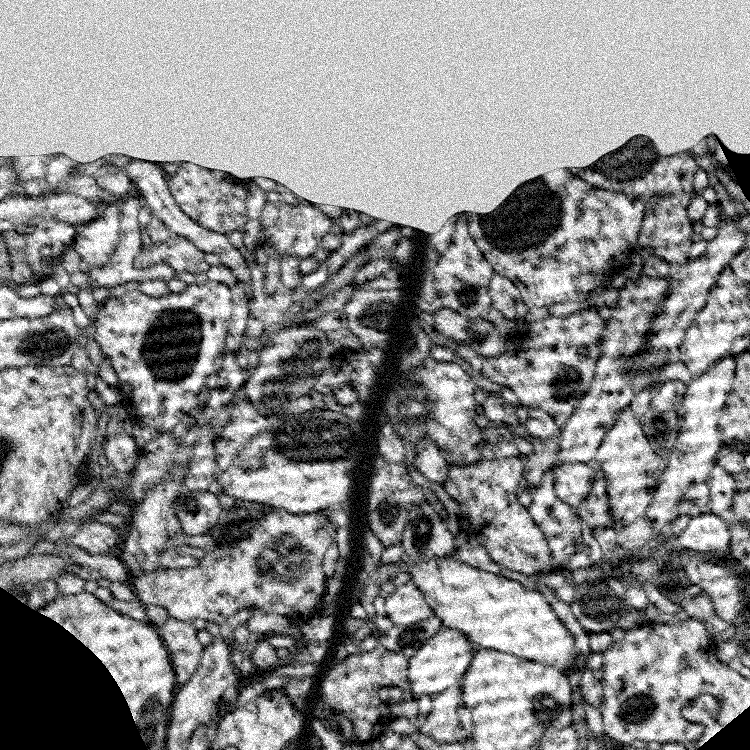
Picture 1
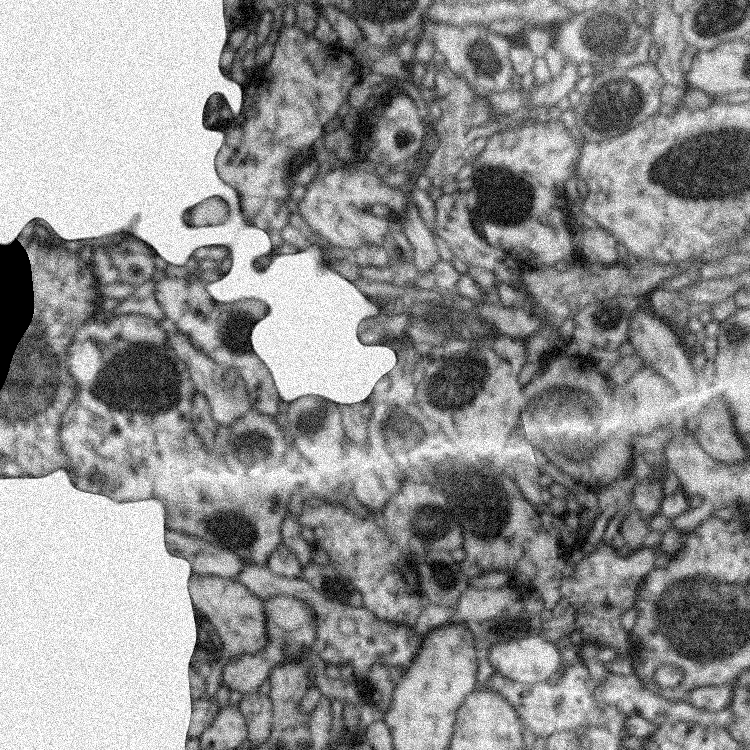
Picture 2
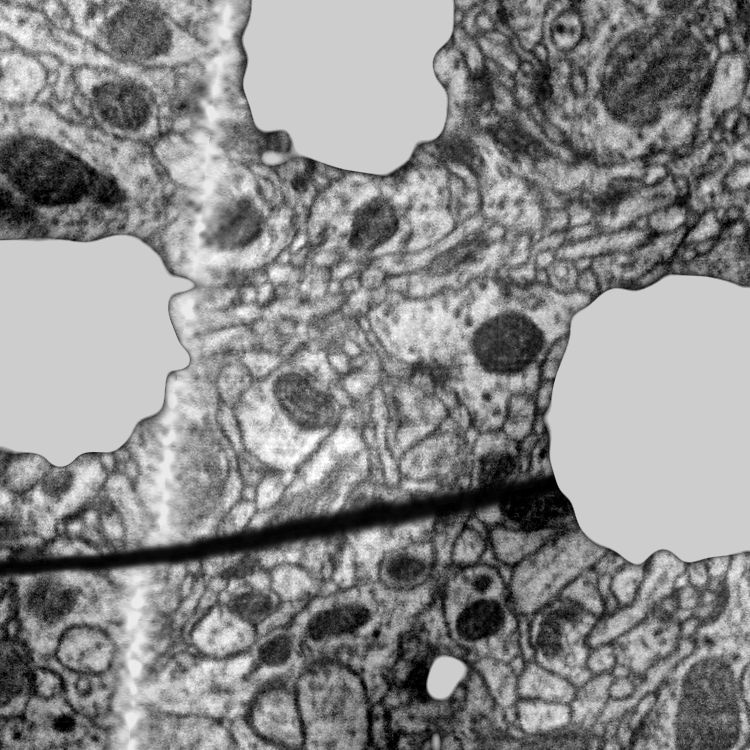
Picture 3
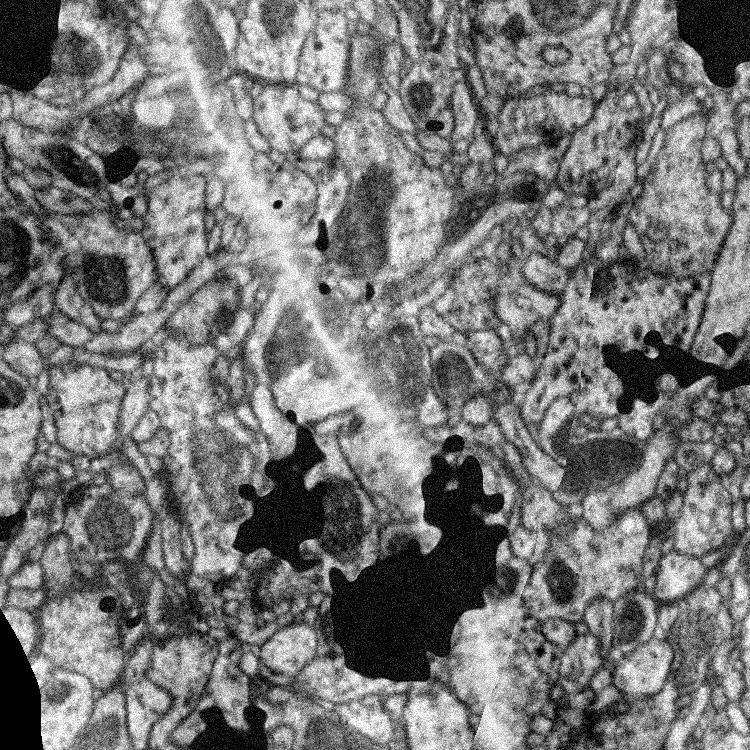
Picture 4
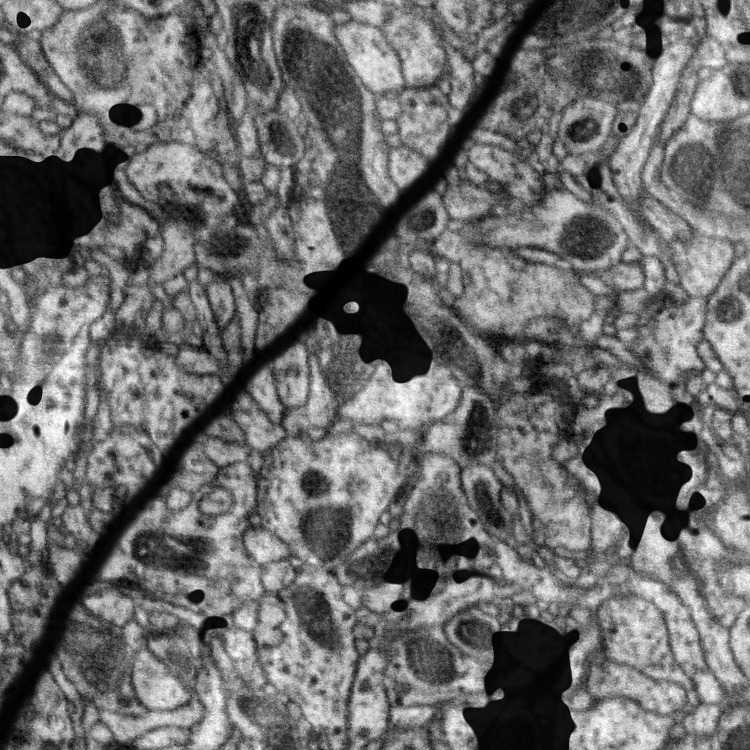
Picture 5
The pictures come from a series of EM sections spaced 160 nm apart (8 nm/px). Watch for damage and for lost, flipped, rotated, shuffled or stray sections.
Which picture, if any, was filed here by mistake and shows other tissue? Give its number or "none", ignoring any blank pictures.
none

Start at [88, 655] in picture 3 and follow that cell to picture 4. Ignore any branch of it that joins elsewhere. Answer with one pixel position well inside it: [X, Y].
[145, 703]

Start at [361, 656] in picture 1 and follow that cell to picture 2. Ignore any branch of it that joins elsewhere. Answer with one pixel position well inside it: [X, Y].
[605, 585]

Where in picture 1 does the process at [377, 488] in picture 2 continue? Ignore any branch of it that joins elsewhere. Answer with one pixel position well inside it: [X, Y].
[435, 468]

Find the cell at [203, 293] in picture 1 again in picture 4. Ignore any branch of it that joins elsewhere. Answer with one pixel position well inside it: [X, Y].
[173, 228]

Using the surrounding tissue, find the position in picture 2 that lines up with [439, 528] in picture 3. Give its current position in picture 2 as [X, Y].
[317, 556]

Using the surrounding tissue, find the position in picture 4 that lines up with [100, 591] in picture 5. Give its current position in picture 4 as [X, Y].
[679, 561]

